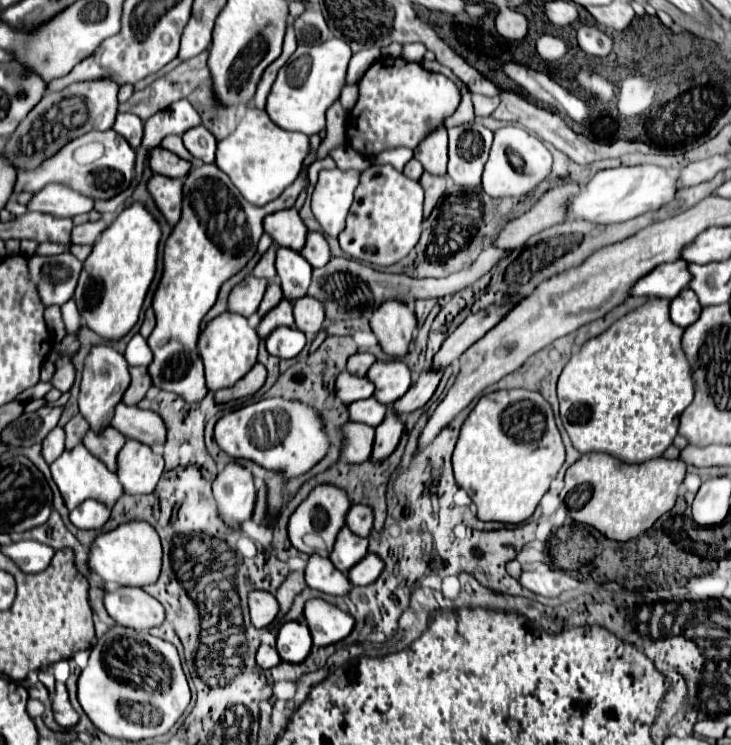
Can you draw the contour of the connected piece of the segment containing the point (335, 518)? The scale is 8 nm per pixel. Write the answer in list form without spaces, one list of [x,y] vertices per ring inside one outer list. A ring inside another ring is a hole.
[[[322,483],[322,485],[316,485],[310,495],[298,505],[298,509],[292,513],[290,517],[290,523],[288,523],[288,535],[290,535],[290,541],[292,545],[302,551],[302,553],[320,553],[322,557],[328,557],[328,553],[332,551],[334,547],[334,541],[336,541],[336,535],[340,531],[340,527],[346,523],[346,513],[350,511],[352,503],[346,495],[346,491],[338,485],[332,485],[332,483]],[[308,535],[308,541],[304,541],[304,537]],[[310,535],[318,535],[318,537],[310,537]]]

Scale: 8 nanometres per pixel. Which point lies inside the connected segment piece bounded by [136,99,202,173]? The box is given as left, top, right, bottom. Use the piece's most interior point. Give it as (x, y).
(180, 116)

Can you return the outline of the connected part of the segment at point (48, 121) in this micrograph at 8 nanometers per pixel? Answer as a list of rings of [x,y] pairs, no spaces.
[[[92,79],[72,83],[58,93],[46,93],[44,99],[22,119],[14,135],[10,135],[10,143],[4,151],[8,163],[14,163],[18,169],[34,169],[42,163],[42,159],[54,155],[54,151],[64,147],[70,139],[76,139],[92,129],[112,129],[118,113],[118,89],[120,85],[112,79]]]

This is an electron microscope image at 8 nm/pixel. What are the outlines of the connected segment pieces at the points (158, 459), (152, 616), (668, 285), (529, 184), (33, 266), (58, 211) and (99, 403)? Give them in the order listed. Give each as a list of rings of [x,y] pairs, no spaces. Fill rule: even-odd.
[[[128,439],[118,453],[118,479],[126,493],[152,493],[164,471],[162,455],[156,455],[148,445]]]
[[[110,587],[104,605],[108,615],[122,627],[150,629],[164,621],[164,607],[140,587]]]
[[[676,259],[672,263],[662,263],[654,271],[650,271],[646,277],[642,277],[636,287],[632,287],[634,297],[662,297],[662,299],[674,299],[682,287],[688,287],[690,283],[690,271],[688,261]]]
[[[508,125],[494,133],[490,159],[488,159],[488,163],[484,167],[484,175],[482,175],[482,189],[490,197],[528,195],[550,175],[550,167],[552,167],[552,155],[546,149],[546,145],[538,137],[530,135],[526,129],[522,129],[518,125]]]
[[[70,251],[50,257],[30,257],[30,275],[38,283],[38,293],[46,307],[64,305],[74,295],[80,269],[82,261]]]
[[[60,183],[46,185],[42,191],[34,193],[26,205],[28,211],[48,213],[56,217],[74,217],[74,215],[92,211],[92,207],[94,207],[94,201],[90,197],[78,195],[76,191],[70,191],[70,187]]]
[[[104,345],[92,347],[92,351],[84,363],[78,409],[80,409],[80,415],[86,417],[86,421],[90,423],[90,429],[94,433],[100,433],[106,427],[110,427],[110,419],[114,417],[114,407],[122,401],[122,395],[128,389],[128,385],[130,385],[130,373],[128,373],[128,363],[126,363],[124,355],[120,355],[118,351],[114,351],[110,347],[104,347]]]

